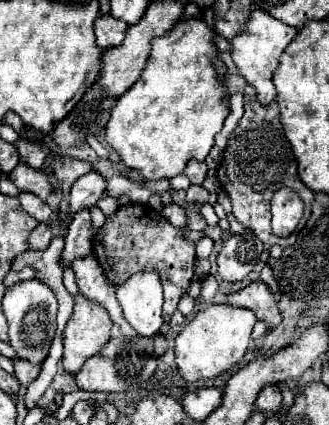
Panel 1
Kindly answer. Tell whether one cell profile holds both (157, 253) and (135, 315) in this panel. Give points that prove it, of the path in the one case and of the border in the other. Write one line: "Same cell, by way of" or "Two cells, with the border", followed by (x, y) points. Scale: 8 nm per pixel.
Two cells, with the border (116, 285), (124, 284), (133, 274), (137, 274), (137, 272), (157, 272), (162, 284), (164, 294), (164, 304), (162, 307), (162, 317), (164, 321)

